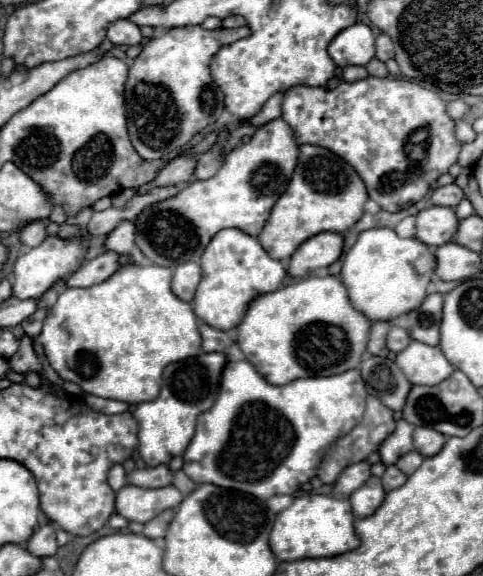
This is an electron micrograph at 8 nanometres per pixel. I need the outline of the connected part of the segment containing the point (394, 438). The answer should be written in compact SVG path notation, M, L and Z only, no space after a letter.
M405 419L397 421L397 429L385 439L385 443L379 449L381 455L381 463L385 467L395 465L399 457L403 457L405 453L409 453L413 449L413 425L409 425Z

